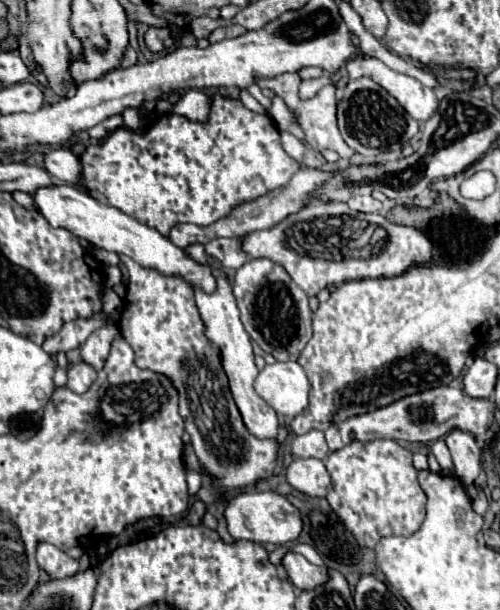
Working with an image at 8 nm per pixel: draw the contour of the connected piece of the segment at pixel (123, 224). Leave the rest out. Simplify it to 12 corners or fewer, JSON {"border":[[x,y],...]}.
{"border":[[76,186],[42,188],[38,212],[142,268],[212,294],[212,266]]}

